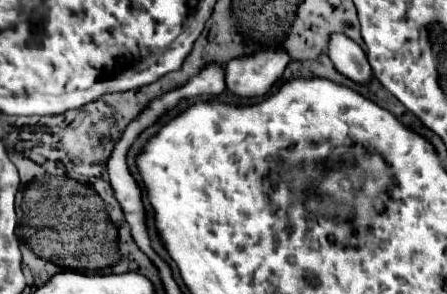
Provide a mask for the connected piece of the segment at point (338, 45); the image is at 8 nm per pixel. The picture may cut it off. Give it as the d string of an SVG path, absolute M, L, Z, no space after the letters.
M335 34L335 36L331 36L327 54L329 54L335 70L339 70L343 76L353 80L355 84L369 84L373 72L367 62L367 56L359 44L351 42L343 34Z

